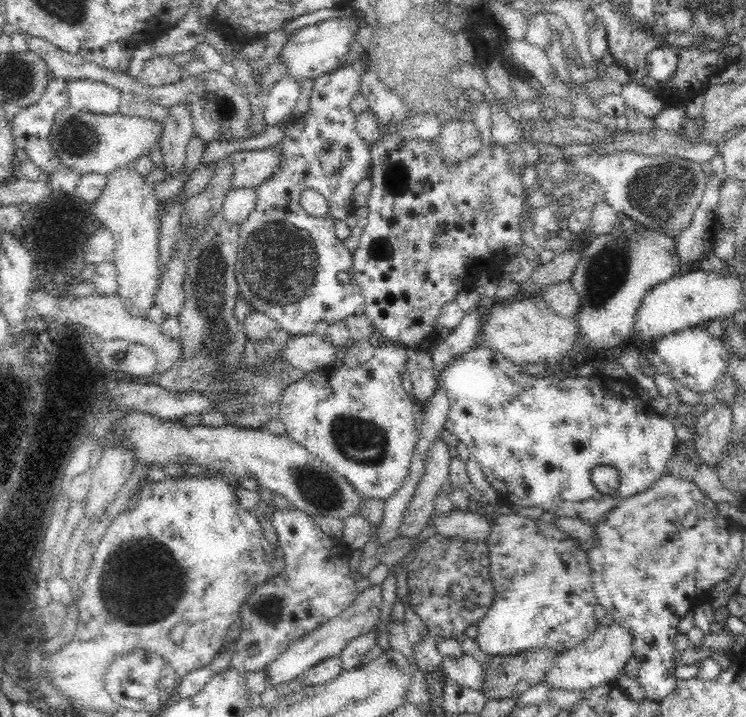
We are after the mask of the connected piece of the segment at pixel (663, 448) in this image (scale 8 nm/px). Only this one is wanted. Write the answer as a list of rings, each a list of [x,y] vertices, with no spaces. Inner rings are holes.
[[[475,347],[469,352],[460,354],[454,358],[442,371],[436,371],[437,384],[444,387],[446,395],[450,403],[448,416],[444,424],[444,428],[454,434],[460,442],[463,442],[470,449],[470,454],[476,462],[480,462],[482,472],[488,482],[494,487],[500,501],[511,506],[519,507],[538,507],[544,509],[546,513],[555,514],[558,517],[579,518],[596,525],[602,522],[617,505],[620,500],[630,498],[635,494],[640,494],[644,490],[648,490],[653,482],[667,472],[667,460],[670,458],[672,451],[675,449],[679,441],[676,439],[674,424],[664,415],[658,415],[650,408],[649,404],[642,401],[641,396],[634,394],[632,387],[620,380],[614,380],[607,376],[594,375],[591,377],[556,376],[551,374],[546,377],[532,376],[526,372],[522,372],[522,367],[514,365],[508,358],[502,354],[496,353],[488,348]],[[652,416],[652,428],[640,428],[640,424],[644,424],[644,420],[650,420]],[[598,465],[610,465],[618,471],[620,475],[620,486],[618,488],[618,496],[610,496],[602,494],[591,481],[591,470]]]

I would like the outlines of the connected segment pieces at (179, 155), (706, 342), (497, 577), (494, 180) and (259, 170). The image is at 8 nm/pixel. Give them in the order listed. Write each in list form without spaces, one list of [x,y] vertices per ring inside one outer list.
[[[184,103],[168,108],[160,140],[164,160],[160,168],[167,168],[171,176],[185,168],[186,149],[193,135],[193,116]]]
[[[706,326],[682,329],[654,343],[656,353],[660,354],[664,363],[671,369],[669,375],[698,395],[713,391],[715,383],[721,380],[728,371],[730,350],[726,348],[721,338],[714,339],[708,333]]]
[[[514,513],[491,517],[492,530],[486,543],[489,550],[490,576],[494,585],[494,602],[486,616],[477,624],[476,642],[485,656],[517,655],[536,649],[552,649],[557,653],[584,642],[598,625],[594,606],[596,595],[592,588],[592,569],[588,565],[588,553],[576,543],[576,539],[558,529],[556,523],[530,519]]]
[[[395,130],[384,132],[381,134],[380,139],[371,145],[371,168],[369,177],[372,179],[372,190],[368,196],[367,206],[369,214],[366,221],[363,222],[363,229],[360,239],[360,246],[353,253],[353,274],[342,273],[340,280],[343,284],[350,284],[355,280],[357,286],[360,288],[361,294],[364,296],[364,315],[372,320],[374,325],[374,340],[376,343],[398,343],[407,346],[409,351],[420,350],[427,345],[432,345],[441,338],[443,332],[437,326],[437,318],[441,313],[442,307],[449,302],[456,300],[458,294],[463,290],[475,289],[475,283],[478,278],[488,270],[490,266],[502,262],[502,258],[508,260],[509,258],[516,258],[522,256],[524,253],[521,249],[524,246],[522,239],[522,222],[524,221],[527,212],[530,212],[531,221],[533,225],[536,223],[534,218],[536,209],[532,208],[532,204],[528,203],[530,197],[524,194],[524,190],[528,189],[520,182],[522,168],[520,170],[512,170],[509,158],[508,145],[502,145],[498,142],[485,143],[481,146],[480,150],[476,150],[474,154],[468,158],[456,162],[456,164],[449,164],[444,157],[440,157],[437,139],[435,141],[422,140],[406,140],[395,134]]]
[[[269,146],[263,150],[236,151],[228,157],[234,165],[230,189],[255,189],[261,182],[270,178],[282,162],[282,153],[276,146]]]

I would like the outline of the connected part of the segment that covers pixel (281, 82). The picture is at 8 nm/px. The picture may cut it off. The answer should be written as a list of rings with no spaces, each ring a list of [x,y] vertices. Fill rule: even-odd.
[[[284,75],[273,84],[268,92],[268,102],[264,111],[267,125],[274,126],[294,112],[296,102],[300,98],[300,81],[290,75]]]

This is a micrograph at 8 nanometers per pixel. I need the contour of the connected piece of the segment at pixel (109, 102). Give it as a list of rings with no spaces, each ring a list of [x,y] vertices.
[[[96,80],[66,81],[69,104],[75,112],[113,115],[119,112],[121,92]]]

